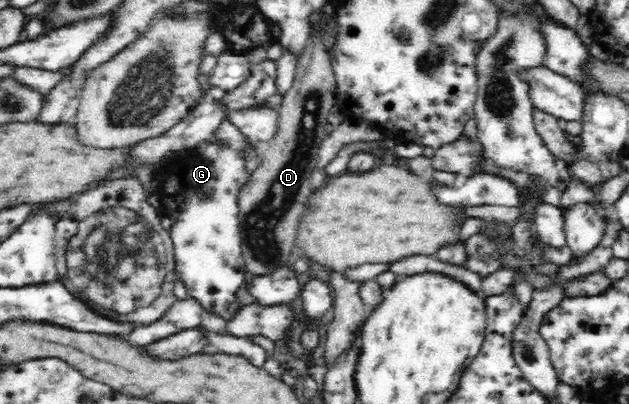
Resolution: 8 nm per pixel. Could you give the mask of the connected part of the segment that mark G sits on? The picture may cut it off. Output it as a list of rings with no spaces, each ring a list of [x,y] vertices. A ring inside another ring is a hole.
[[[229,119],[221,122],[214,131],[215,140],[201,140],[194,147],[185,148],[175,152],[173,157],[167,159],[163,167],[154,172],[155,181],[159,185],[155,187],[155,195],[159,195],[161,205],[165,207],[165,215],[173,221],[171,223],[171,241],[173,241],[174,281],[185,283],[188,297],[193,298],[207,314],[216,314],[225,321],[233,319],[235,313],[242,309],[237,291],[246,284],[247,273],[245,261],[242,259],[242,247],[239,231],[238,215],[240,212],[237,199],[241,189],[251,179],[251,174],[245,166],[244,149],[248,146],[248,137],[241,131],[237,124]]]

